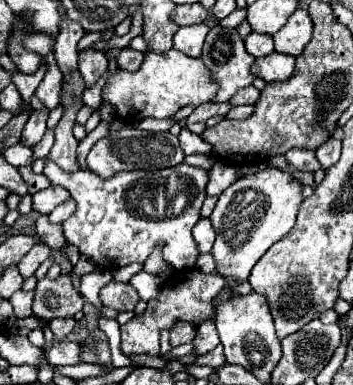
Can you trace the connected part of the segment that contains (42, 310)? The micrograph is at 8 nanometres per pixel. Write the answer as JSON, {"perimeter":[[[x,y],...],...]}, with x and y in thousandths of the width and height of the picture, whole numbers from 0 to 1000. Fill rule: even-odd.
{"perimeter":[[[173,712],[156,727],[110,727],[99,758],[93,816],[105,826],[201,826],[235,805],[235,774],[190,712]]]}

